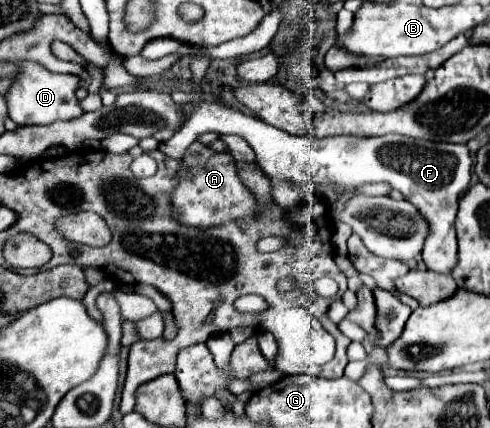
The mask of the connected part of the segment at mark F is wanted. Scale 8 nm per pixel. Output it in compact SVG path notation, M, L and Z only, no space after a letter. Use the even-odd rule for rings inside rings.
M195 100L192 117L184 123L180 131L166 143L160 143L160 151L172 159L180 159L190 143L196 141L200 133L218 133L218 135L238 135L248 141L254 149L258 165L272 181L288 181L300 189L306 187L310 179L318 197L328 203L334 203L344 193L358 189L364 183L388 183L404 195L404 201L412 203L424 221L428 223L428 235L424 239L422 259L430 271L450 273L456 265L456 211L460 195L470 185L472 171L472 153L468 145L454 143L416 143L404 135L380 135L380 137L356 137L356 135L338 135L338 137L294 137L286 131L280 131L272 125L262 123L260 119L246 115L238 109L228 109L218 103Z

